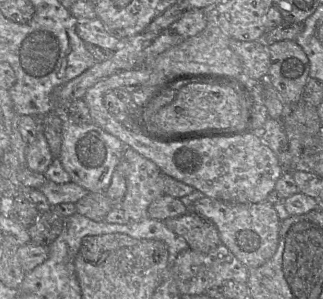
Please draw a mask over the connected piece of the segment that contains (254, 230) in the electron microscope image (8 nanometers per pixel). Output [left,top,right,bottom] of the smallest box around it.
[191,196,281,269]

